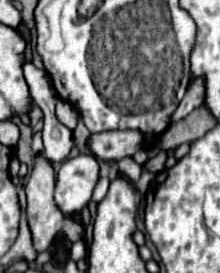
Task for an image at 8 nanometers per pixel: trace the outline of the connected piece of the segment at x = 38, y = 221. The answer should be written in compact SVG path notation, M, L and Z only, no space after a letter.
M39 155L35 159L35 167L29 175L29 181L25 183L27 221L33 235L33 247L37 253L47 251L51 247L51 241L63 227L65 219L53 203L53 183L53 167L43 155Z

